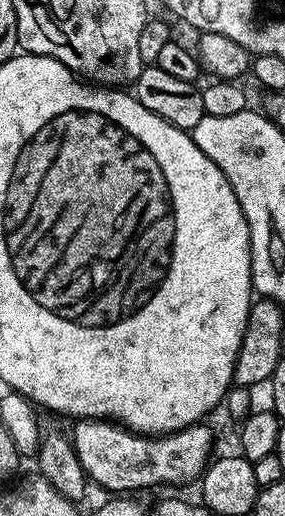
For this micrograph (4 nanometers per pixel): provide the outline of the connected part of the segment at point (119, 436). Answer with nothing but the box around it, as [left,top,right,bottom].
[73,420,215,494]

